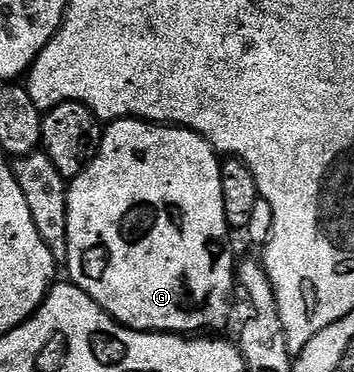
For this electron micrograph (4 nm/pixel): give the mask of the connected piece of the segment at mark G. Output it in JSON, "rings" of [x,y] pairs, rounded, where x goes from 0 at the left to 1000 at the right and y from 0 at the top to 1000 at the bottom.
{"rings":[[[356,320],[314,325],[294,339],[285,392],[263,435],[218,476],[192,489],[189,535],[189,696],[192,753],[220,766],[297,841],[314,844],[339,874],[390,884],[407,895],[508,895],[556,901],[571,890],[624,890],[647,852],[647,817],[658,809],[664,777],[664,699],[647,672],[636,634],[653,626],[641,589],[630,578],[630,492],[624,489],[624,433],[610,401],[573,376],[551,352],[514,347],[497,336],[446,336],[427,325]]]}

